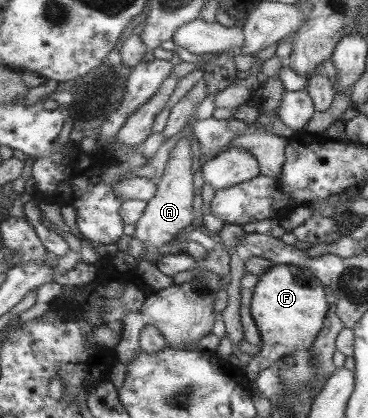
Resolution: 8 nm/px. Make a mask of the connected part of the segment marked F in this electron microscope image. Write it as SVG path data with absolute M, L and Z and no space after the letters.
M272 264L266 273L259 277L252 297L251 312L259 327L263 344L261 351L245 367L249 384L256 386L257 374L270 368L272 362L287 359L295 352L312 349L323 330L329 307L326 289L310 269L292 264Z

